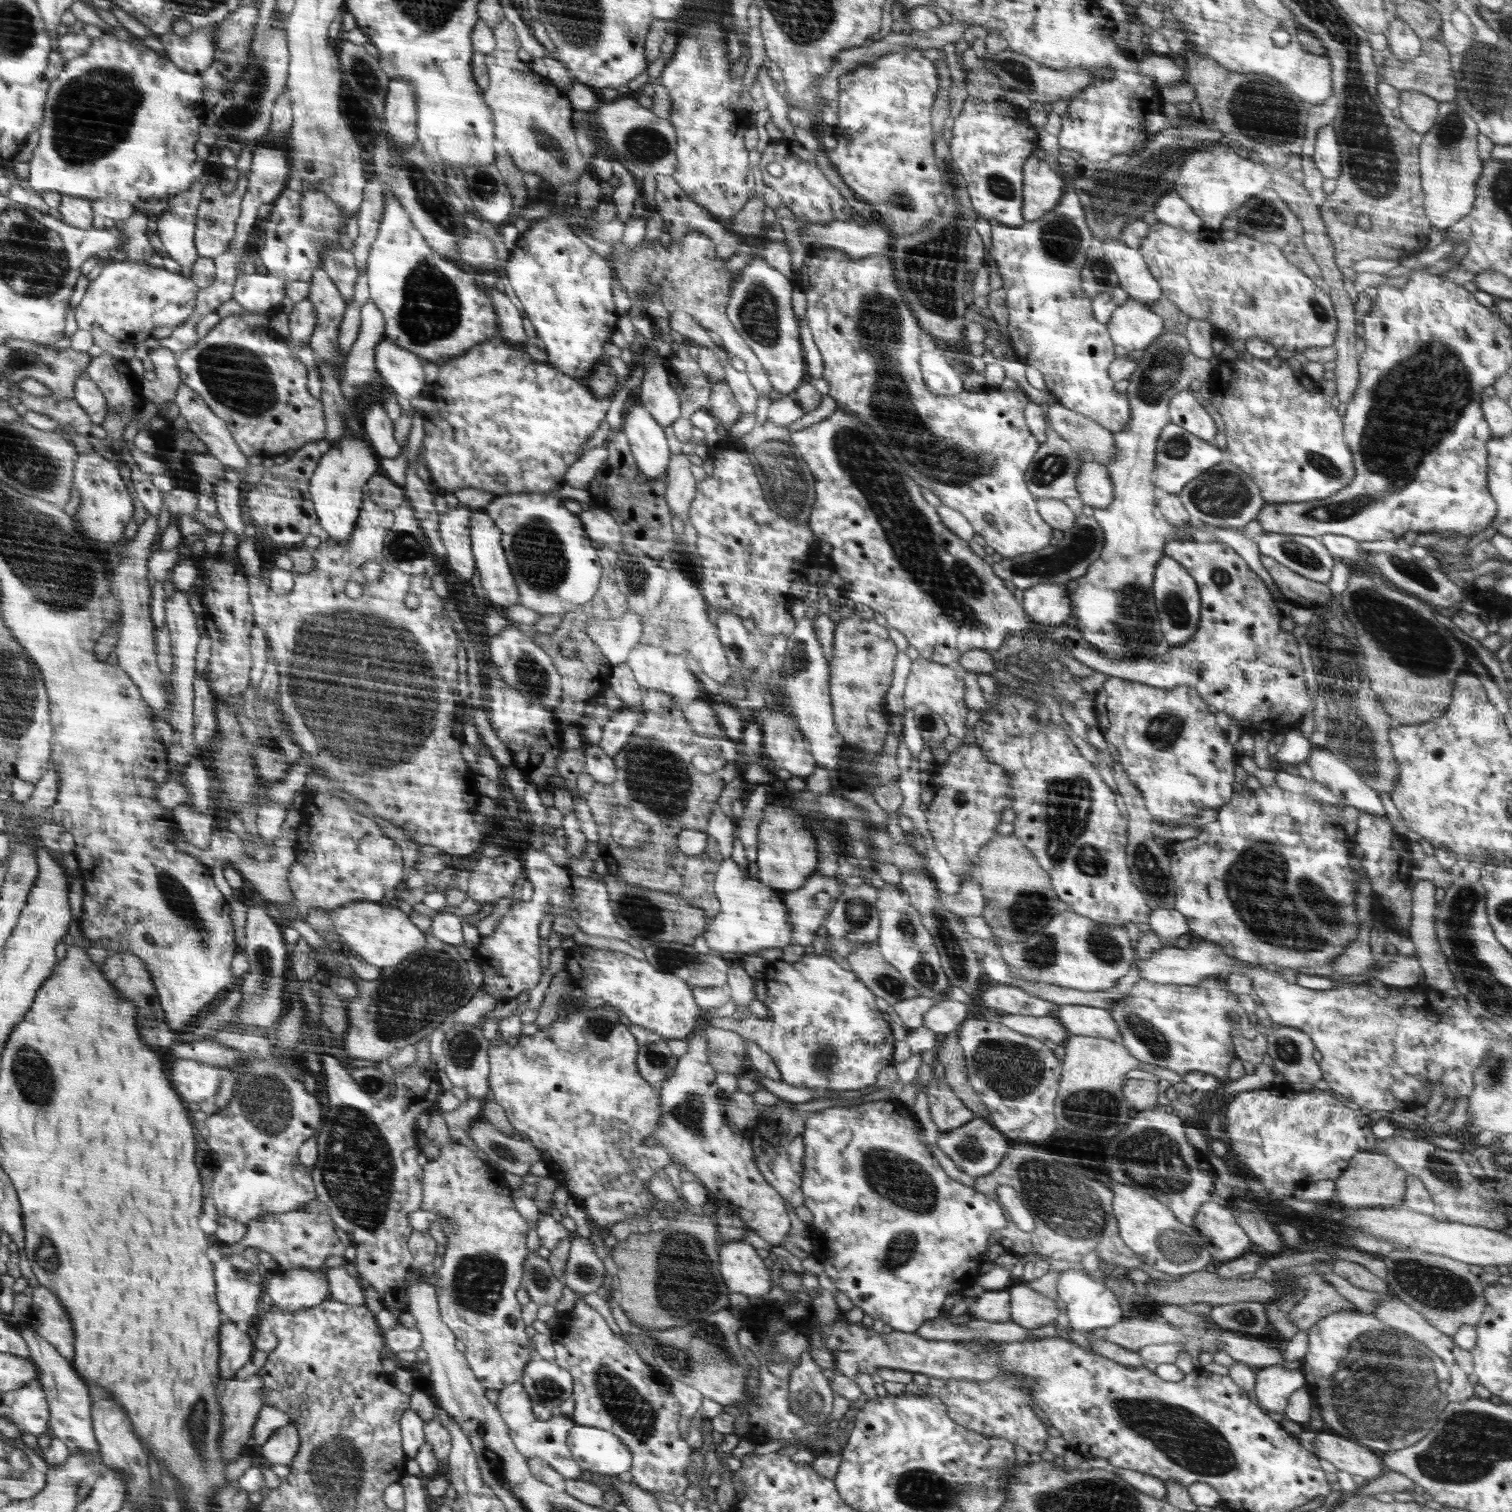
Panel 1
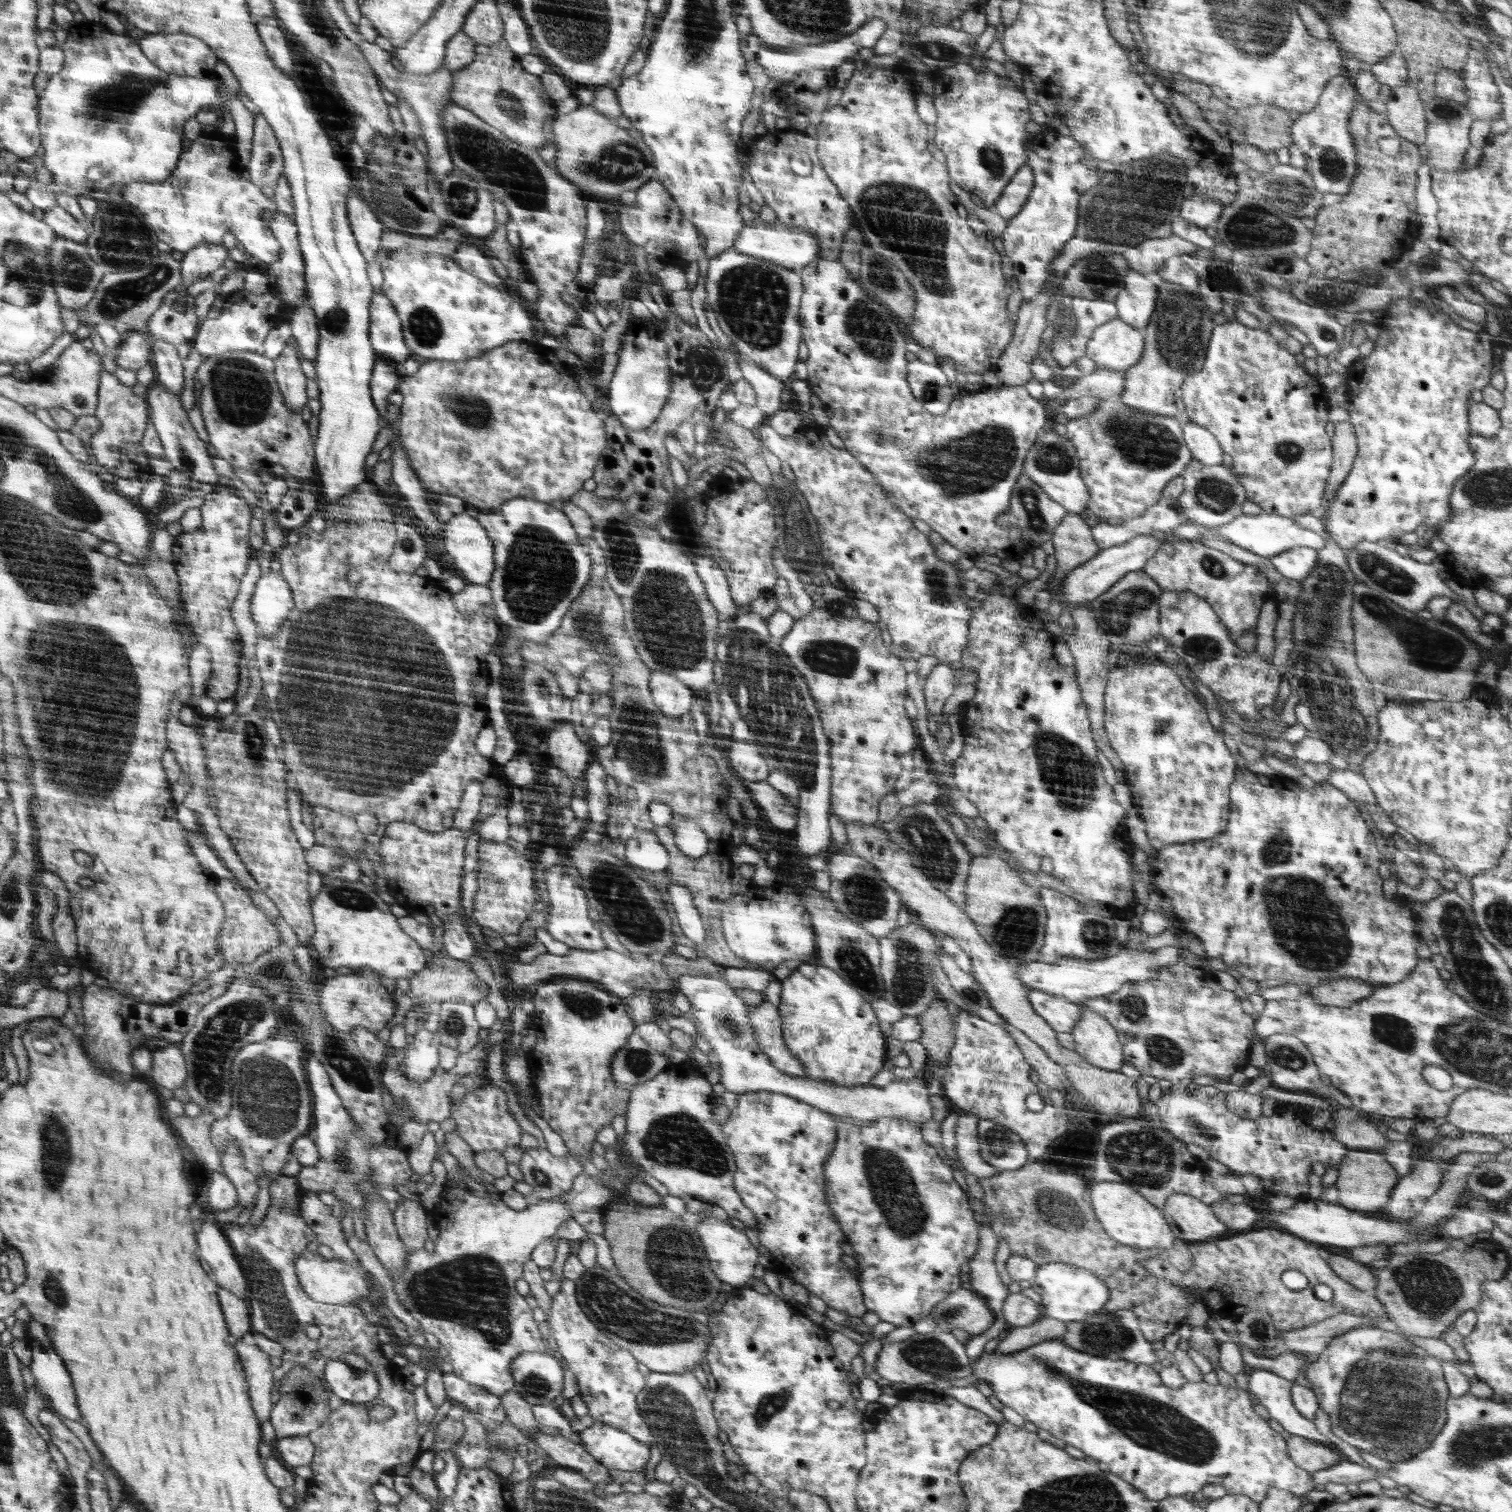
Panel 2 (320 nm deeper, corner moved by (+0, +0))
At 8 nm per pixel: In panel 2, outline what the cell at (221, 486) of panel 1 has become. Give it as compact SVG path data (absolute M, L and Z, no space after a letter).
M157 380L149 386L146 396L152 426L156 429L160 442L164 447L164 458L169 460L176 470L180 470L182 474L186 474L191 479L211 485L217 484L219 482L218 472L213 467L213 459L208 454L205 443L198 438L192 423L188 420L179 396L172 394L164 384L160 384Z

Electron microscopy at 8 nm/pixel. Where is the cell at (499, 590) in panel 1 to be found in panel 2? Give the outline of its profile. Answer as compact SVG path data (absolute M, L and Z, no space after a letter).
M456 514L450 521L445 522L442 532L446 552L452 556L455 568L466 582L488 584L495 572L495 547L487 529L468 514Z

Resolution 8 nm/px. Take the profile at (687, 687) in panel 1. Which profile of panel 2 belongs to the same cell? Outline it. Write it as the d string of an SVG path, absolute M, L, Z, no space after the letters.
M652 670L650 685L651 697L660 710L668 716L682 716L692 706L692 690L675 675L662 670Z

